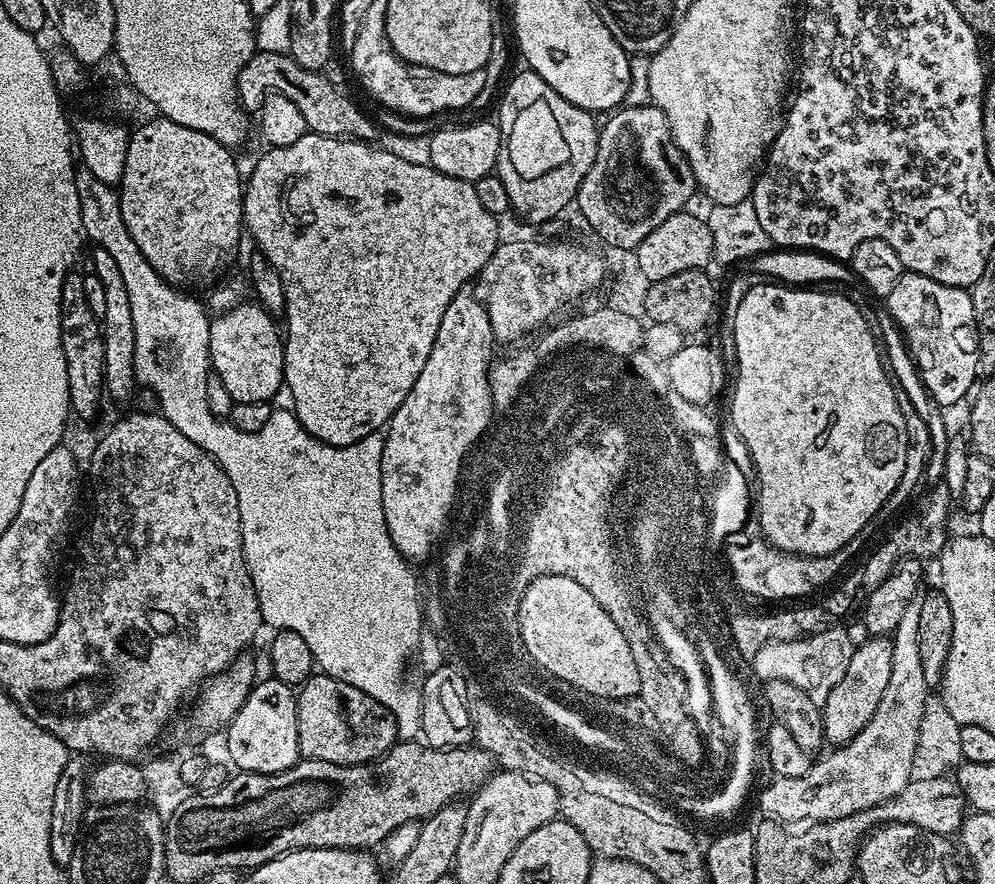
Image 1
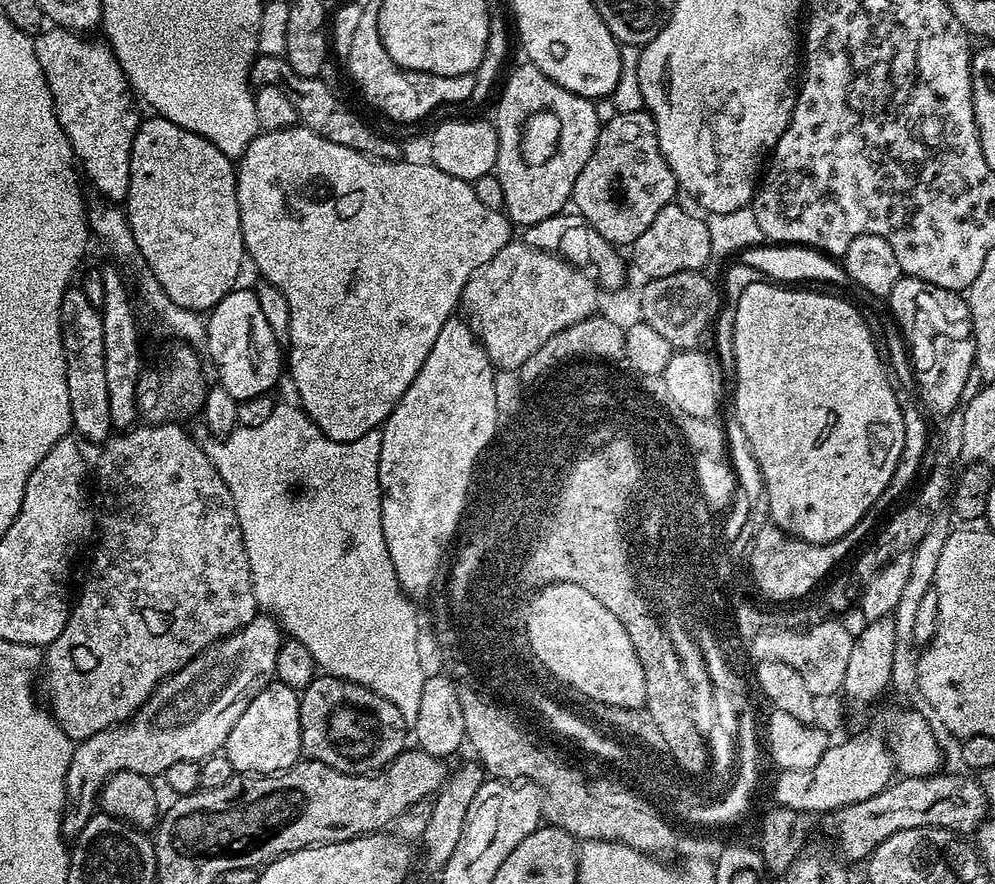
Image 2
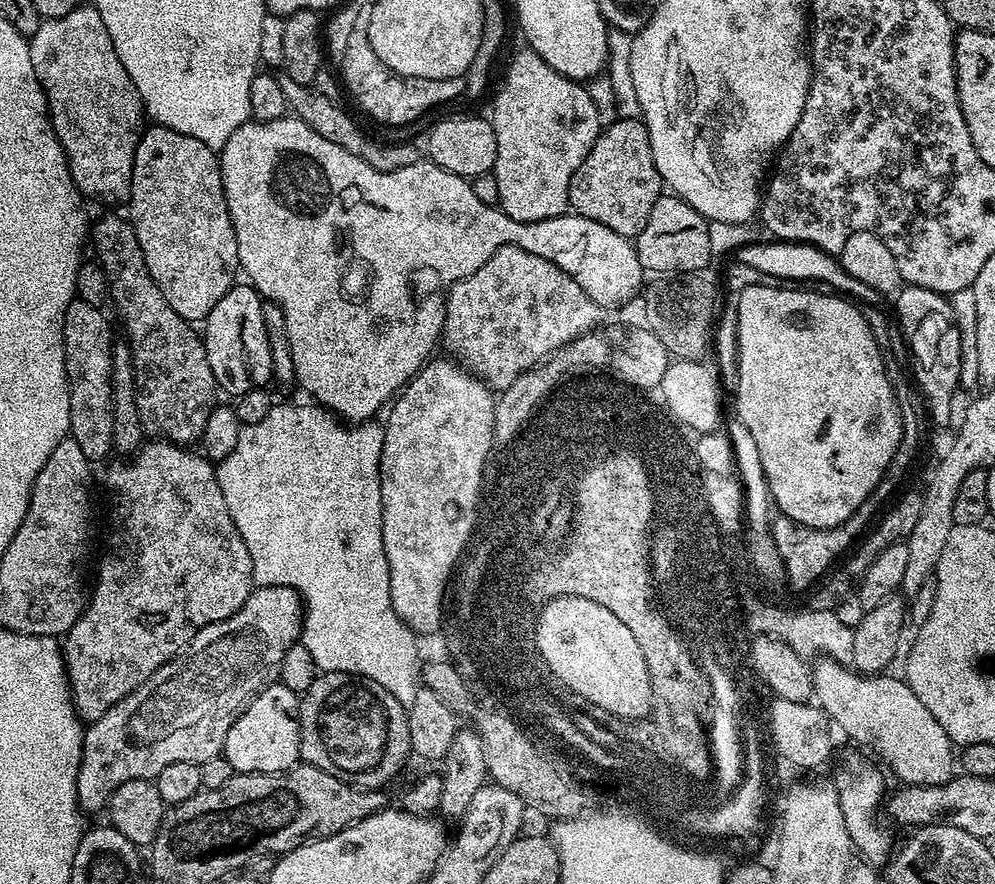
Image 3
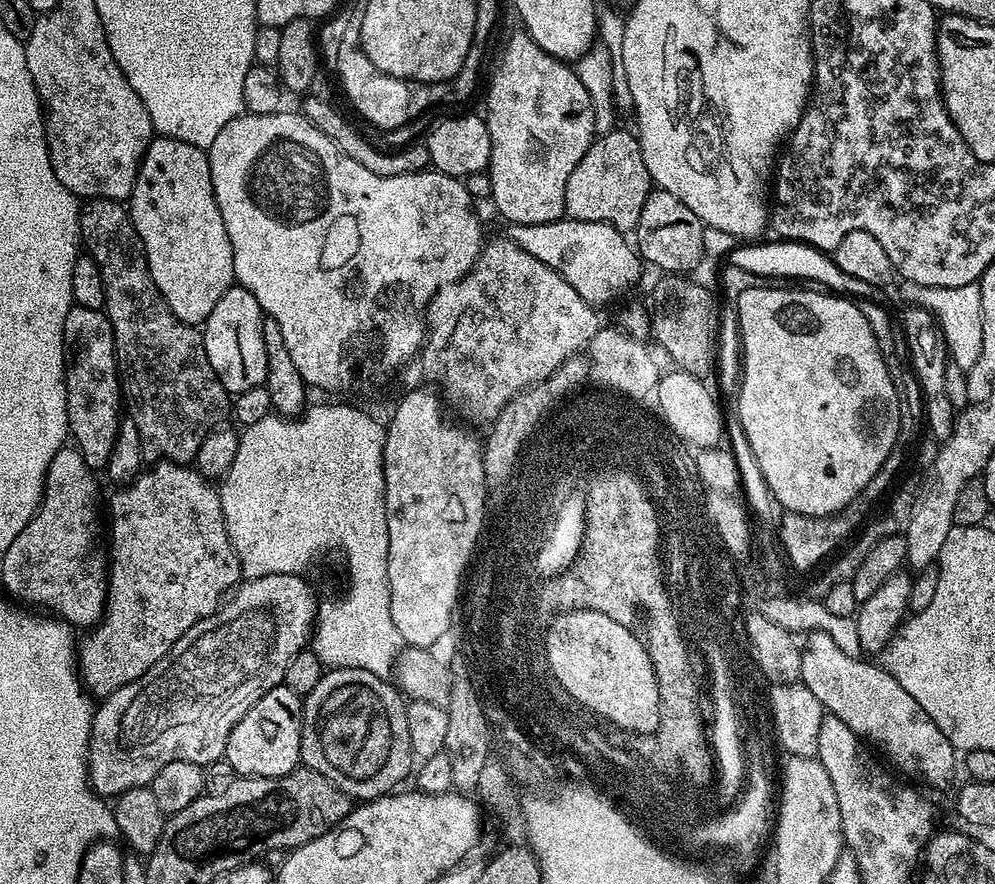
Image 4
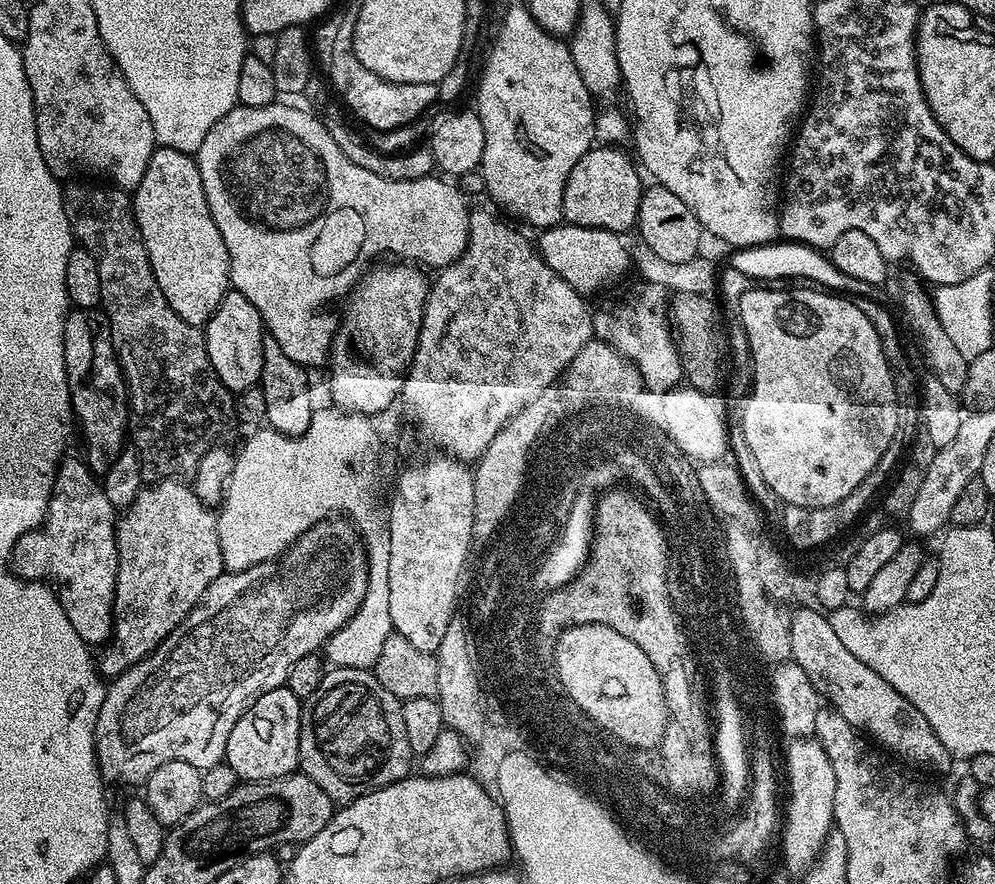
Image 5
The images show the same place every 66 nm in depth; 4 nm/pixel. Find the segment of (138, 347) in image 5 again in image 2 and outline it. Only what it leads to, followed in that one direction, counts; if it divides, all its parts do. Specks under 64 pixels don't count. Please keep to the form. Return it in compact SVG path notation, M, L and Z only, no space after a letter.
M176 346L168 358L161 362L160 368L145 367L137 384L137 406L139 415L150 424L167 424L169 422L184 422L187 416L192 416L204 407L204 399L210 387L209 381L204 381L204 372L200 369L200 360L196 357L195 347Z

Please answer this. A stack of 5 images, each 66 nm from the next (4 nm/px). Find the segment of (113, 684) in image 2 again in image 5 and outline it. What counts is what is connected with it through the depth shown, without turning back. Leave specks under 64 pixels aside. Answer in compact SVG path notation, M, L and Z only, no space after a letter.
M160 478L152 483L156 484L144 486L133 504L123 509L116 522L116 545L120 561L116 601L112 607L112 638L101 651L105 652L98 656L100 675L105 678L121 676L165 643L184 620L197 611L196 603L200 599L201 603L209 595L210 584L226 571L218 538L217 513L198 498L195 487L188 485L187 488L183 479Z

